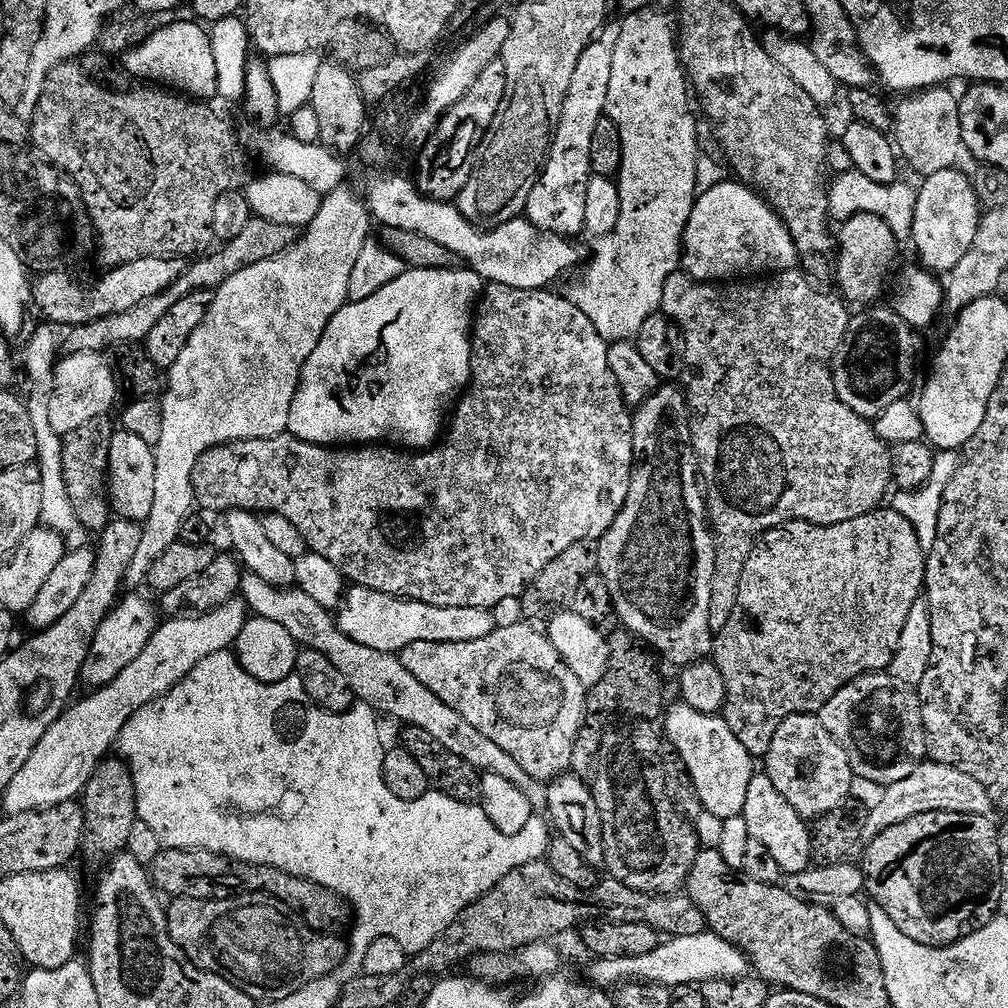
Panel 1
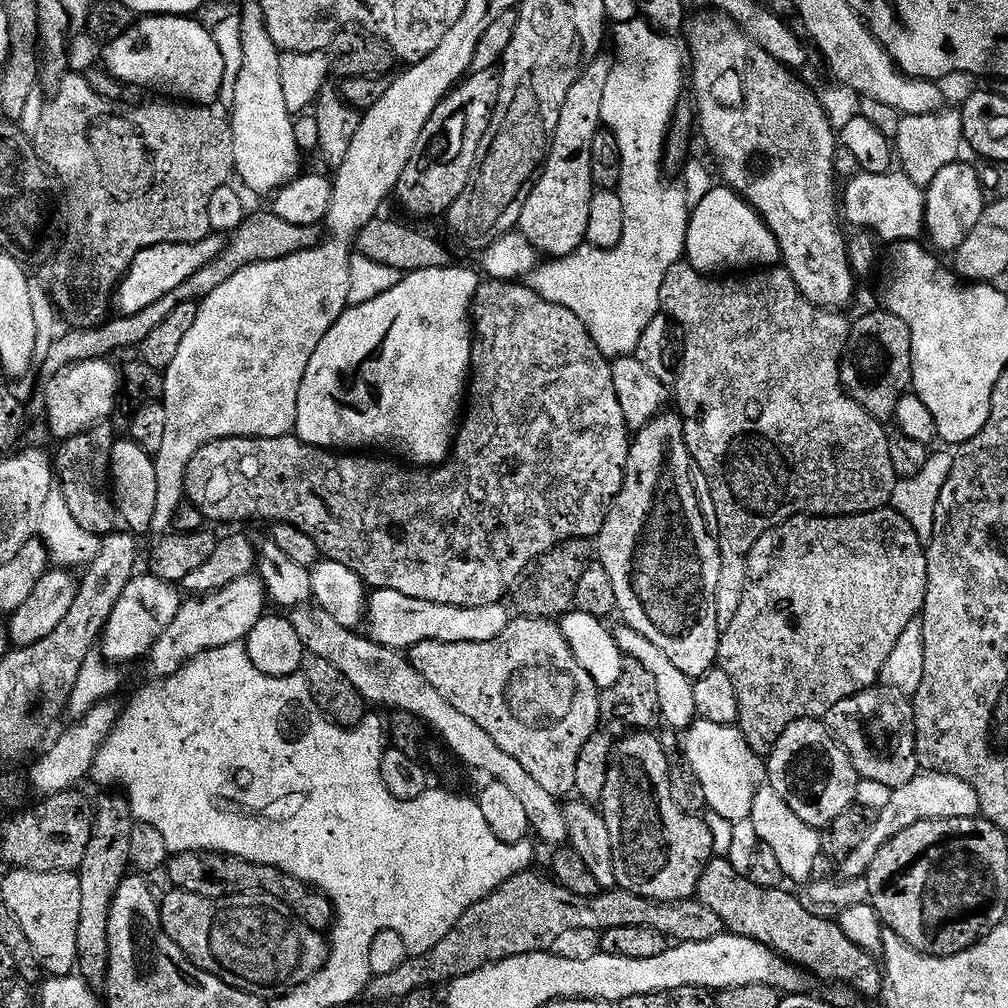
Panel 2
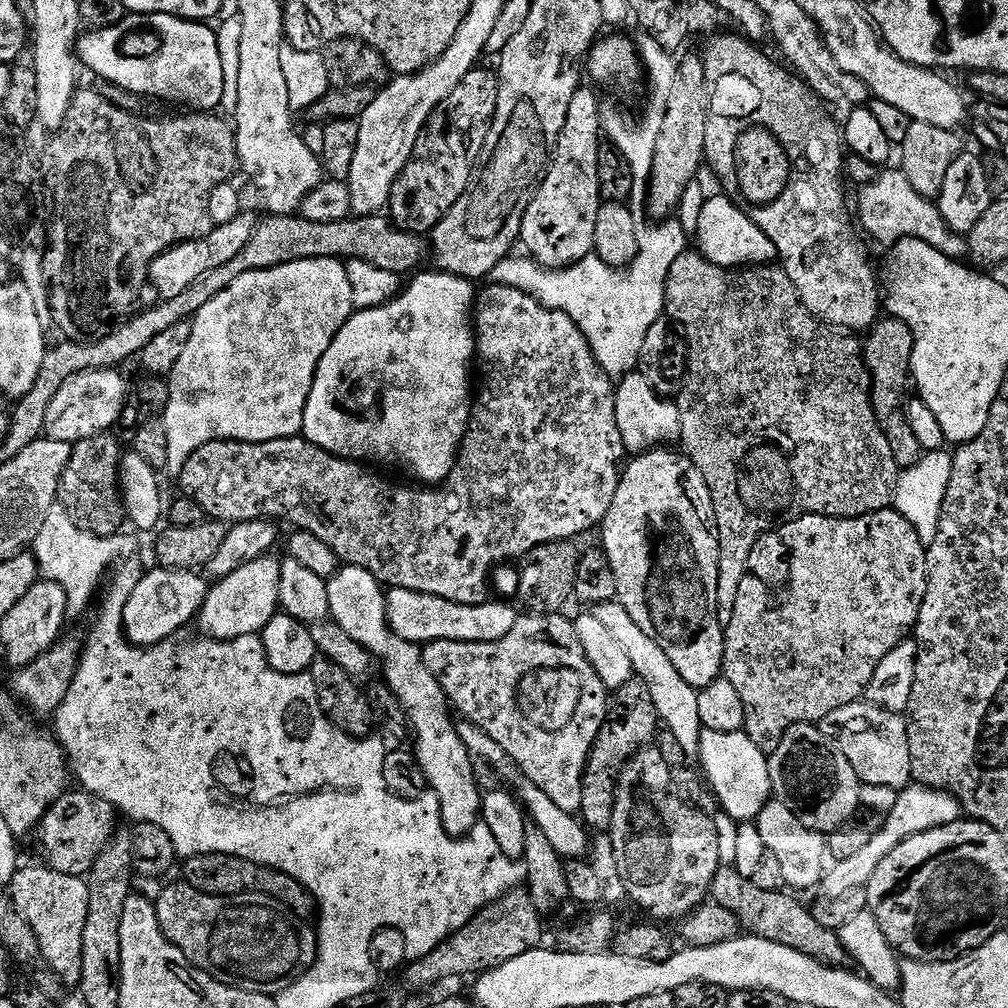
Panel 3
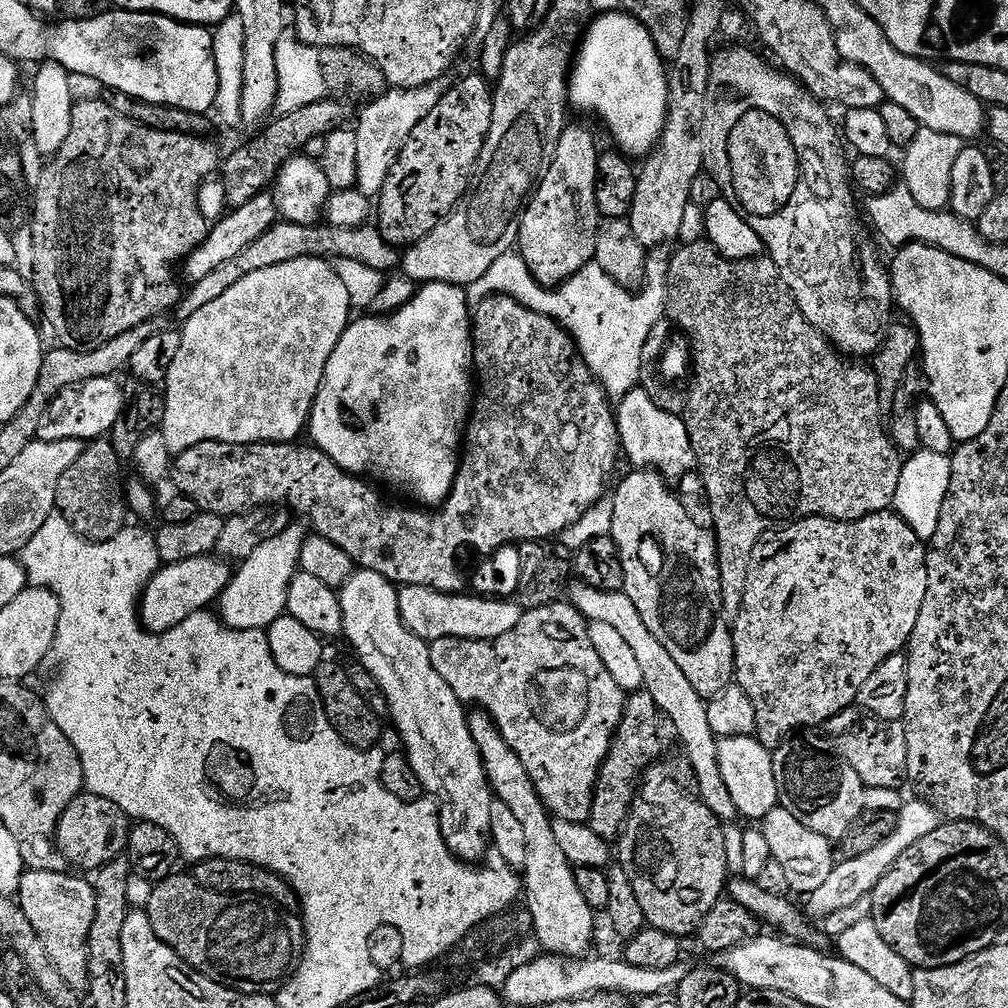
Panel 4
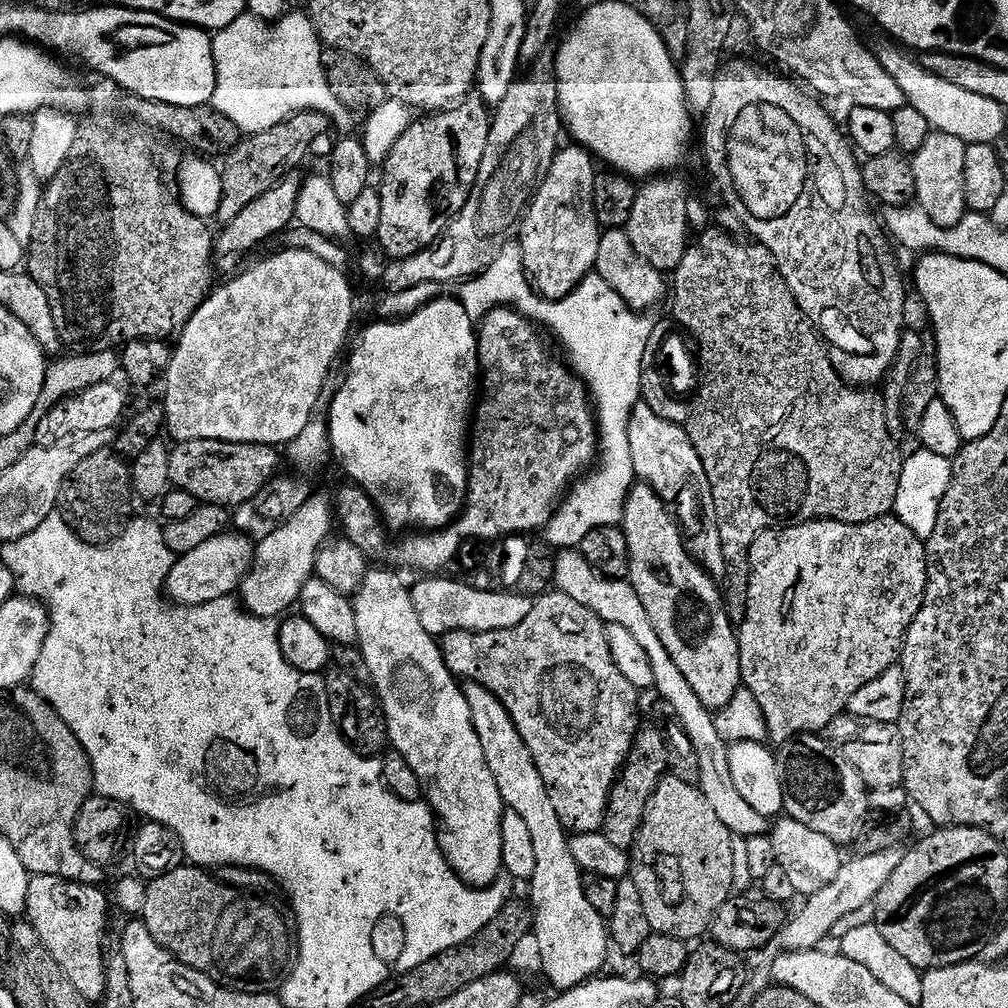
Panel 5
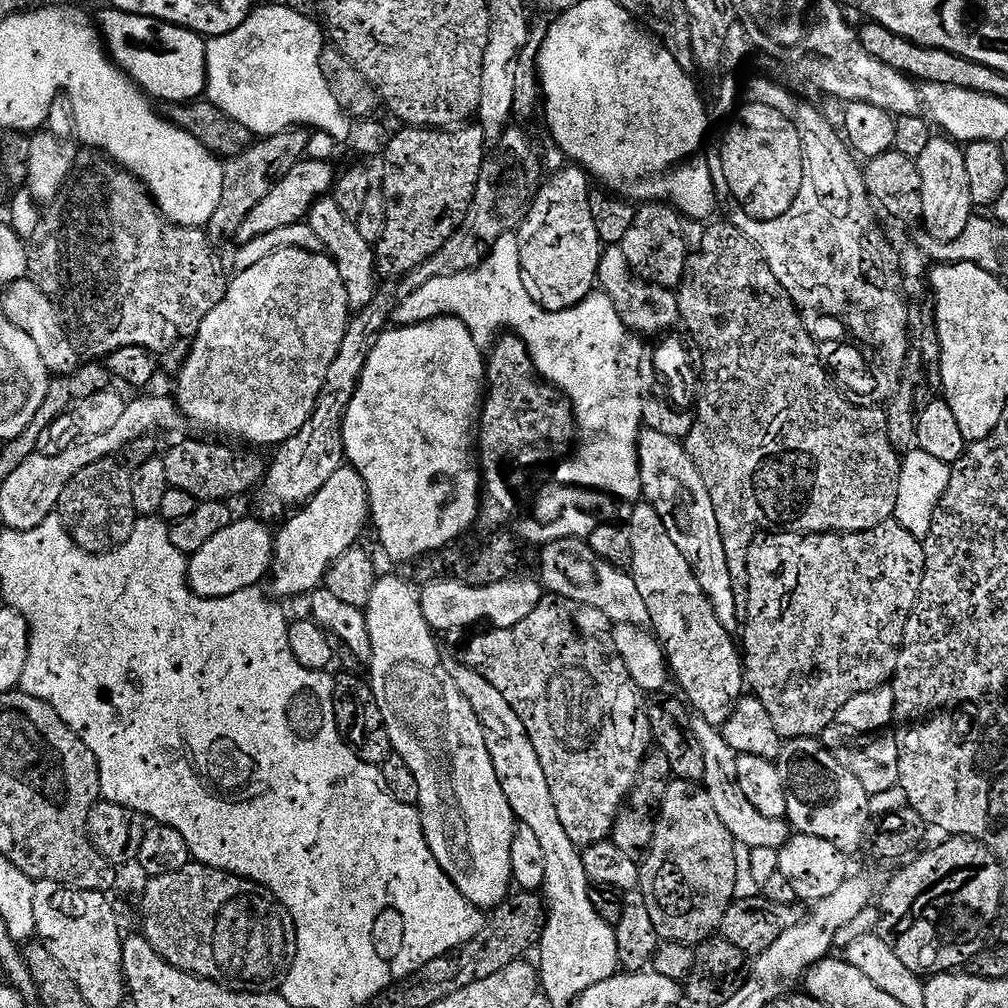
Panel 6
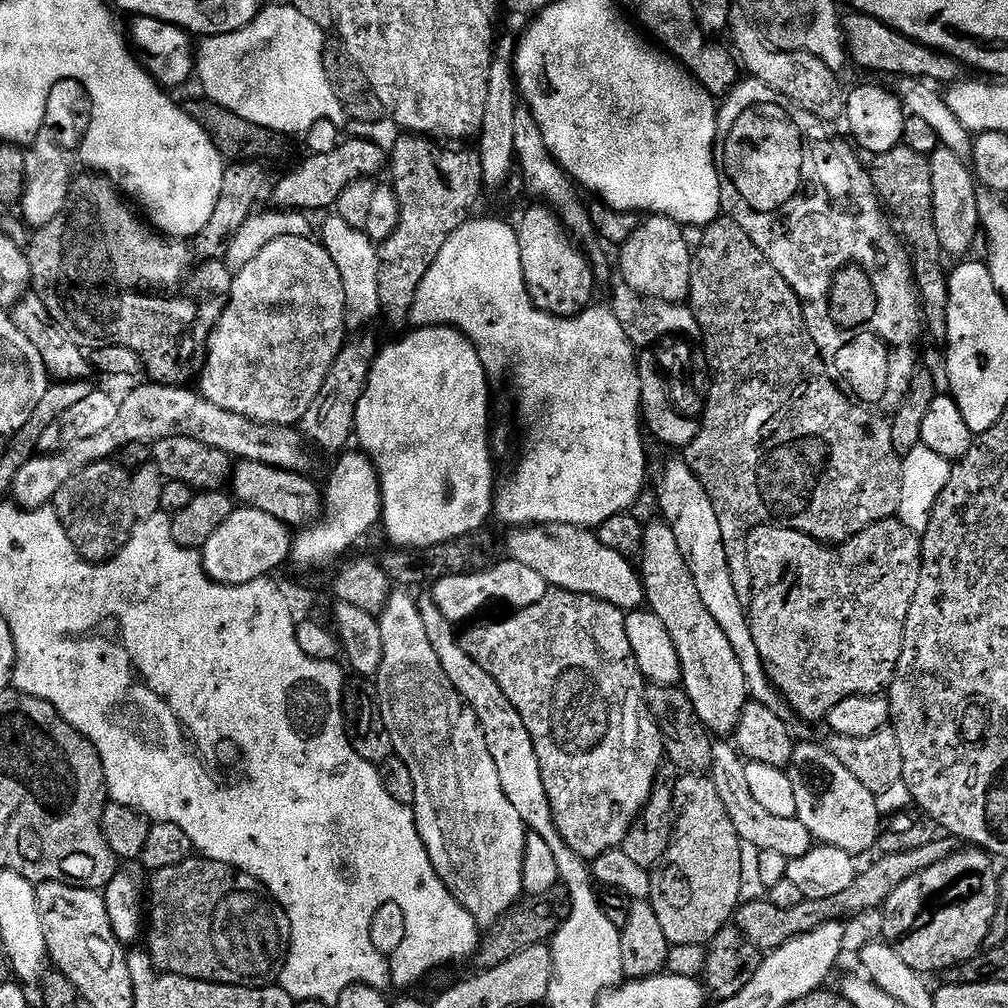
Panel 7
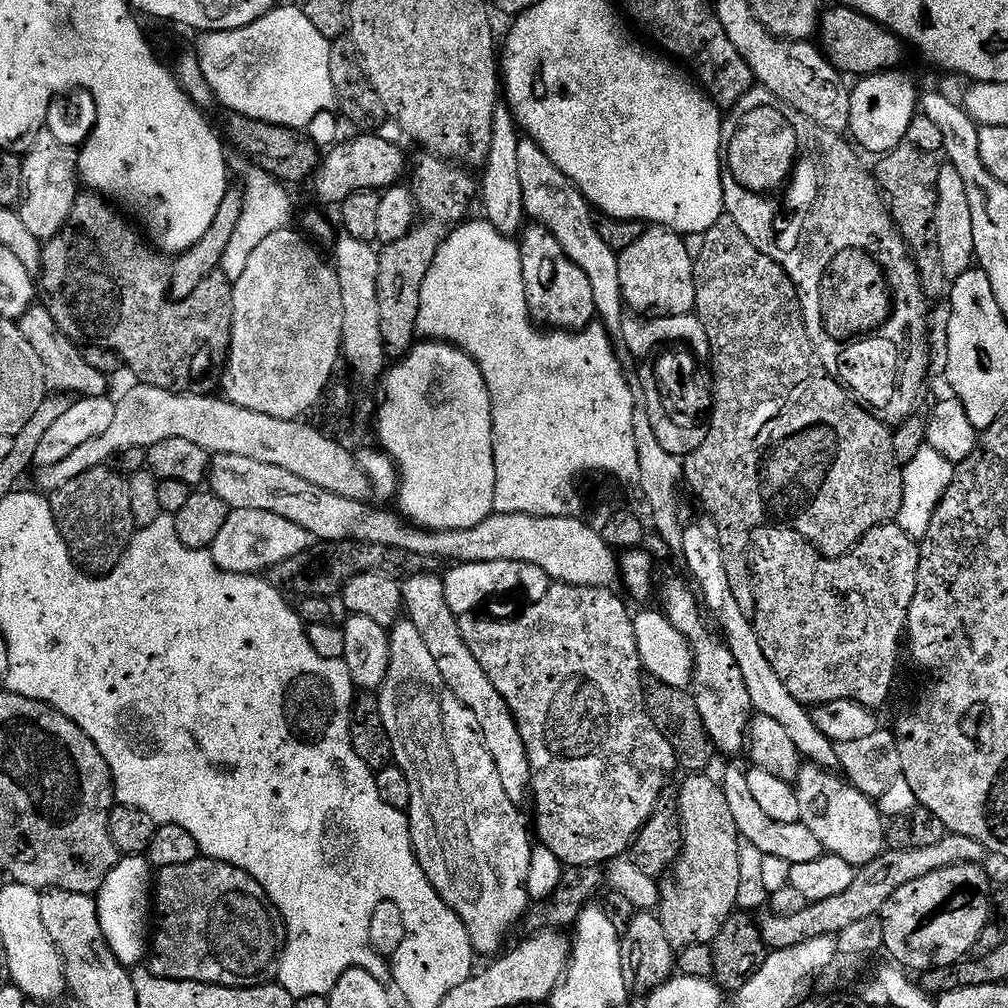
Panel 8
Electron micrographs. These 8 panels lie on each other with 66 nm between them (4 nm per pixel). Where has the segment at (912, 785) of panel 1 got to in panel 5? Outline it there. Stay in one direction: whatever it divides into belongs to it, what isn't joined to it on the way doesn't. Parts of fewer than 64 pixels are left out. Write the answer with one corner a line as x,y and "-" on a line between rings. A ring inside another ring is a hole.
903,847
894,850
882,850
882,854
870,854
869,856
856,856
852,861
841,863
838,870
838,878
830,882
830,886
822,886
812,896
803,901
800,913
796,917
789,919
780,931
778,946
780,952
811,952
819,949
820,944
825,939
831,937
834,925
854,910
859,910
862,906
873,903
876,895
890,882
890,874
898,870
899,864
904,857

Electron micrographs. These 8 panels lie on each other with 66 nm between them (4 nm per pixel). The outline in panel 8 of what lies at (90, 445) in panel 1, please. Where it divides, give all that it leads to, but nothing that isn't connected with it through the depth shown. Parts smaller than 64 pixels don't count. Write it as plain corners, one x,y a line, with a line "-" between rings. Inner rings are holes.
101,466
94,470
86,470
86,474
78,474
71,482
66,482
58,491
51,493
50,503
52,513
56,519
56,525
60,536
66,542
68,552
76,567
89,576
109,576
120,565
120,560
128,553
132,544
132,537
138,531
138,525
134,514
130,510
130,486
128,480
121,476
112,466

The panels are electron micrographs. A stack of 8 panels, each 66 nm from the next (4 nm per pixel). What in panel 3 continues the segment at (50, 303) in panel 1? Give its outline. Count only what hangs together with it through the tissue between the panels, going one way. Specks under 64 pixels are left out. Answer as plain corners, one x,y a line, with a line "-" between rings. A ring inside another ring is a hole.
244,210
230,222
215,225
210,230
210,234
206,234
202,238
184,240
181,244
167,248
162,255
154,258
149,264
147,283
150,288
152,284
152,288
157,292
160,300
178,298
178,294
182,294
190,286
194,286
194,282
198,282
198,278
202,278
202,274
210,274
210,270
218,270
218,266
226,266
226,262
232,261
234,254
238,254
238,250
242,250
242,246
246,246
246,242
250,242
257,223
257,217
252,217
248,210

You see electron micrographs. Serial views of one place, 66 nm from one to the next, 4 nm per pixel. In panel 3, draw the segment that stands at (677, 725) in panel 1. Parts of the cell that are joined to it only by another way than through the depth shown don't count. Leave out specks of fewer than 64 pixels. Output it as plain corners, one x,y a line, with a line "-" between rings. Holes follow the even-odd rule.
701,731
698,763
704,767
703,779
706,781
714,800
730,819
737,822
752,822
759,816
768,801
773,799
768,756
742,732

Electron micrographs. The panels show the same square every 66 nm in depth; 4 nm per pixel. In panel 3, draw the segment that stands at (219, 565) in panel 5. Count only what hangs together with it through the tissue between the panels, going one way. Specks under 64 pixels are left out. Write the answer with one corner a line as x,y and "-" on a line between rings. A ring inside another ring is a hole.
159,566
153,569
153,572
146,573
140,581
132,584
132,592
124,604
124,635
127,636
129,644
136,644
139,648
152,648
155,644
163,644
164,641
173,639
179,628
186,627
191,620
193,623
197,619
200,607
204,605
204,599
210,587
209,581
196,570
183,572

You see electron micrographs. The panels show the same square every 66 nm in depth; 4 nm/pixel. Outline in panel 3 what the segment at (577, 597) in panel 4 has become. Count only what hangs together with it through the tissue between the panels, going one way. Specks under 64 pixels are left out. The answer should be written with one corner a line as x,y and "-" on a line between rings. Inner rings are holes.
620,603
595,605
590,614
594,618
598,618
598,622
602,622
602,626
606,626
606,630
610,630
610,634
614,634
616,641
622,645
622,651
630,658
633,673
639,680
646,682
650,695
654,697
656,715
662,721
663,727
665,724
672,731
673,738
680,743
680,748
686,755
692,756
692,758
699,757
702,729
698,718
697,689
692,688
690,682
686,682
686,678
682,678
682,674
678,674
674,662
670,662
670,658
666,658
666,650
662,650
662,646
658,646
658,642
654,642
654,638
650,638
650,634
642,634
638,622
634,622
634,618
630,618
630,614
626,614
626,610

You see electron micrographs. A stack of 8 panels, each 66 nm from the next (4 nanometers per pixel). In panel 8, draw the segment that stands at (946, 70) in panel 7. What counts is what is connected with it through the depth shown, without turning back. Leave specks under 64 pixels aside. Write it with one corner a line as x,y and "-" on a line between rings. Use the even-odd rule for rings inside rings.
843,6
823,9
818,25
818,44
824,53
824,59
830,61
848,78
877,76
880,72
899,69
906,51
900,37
895,36
882,25
874,23
869,16

